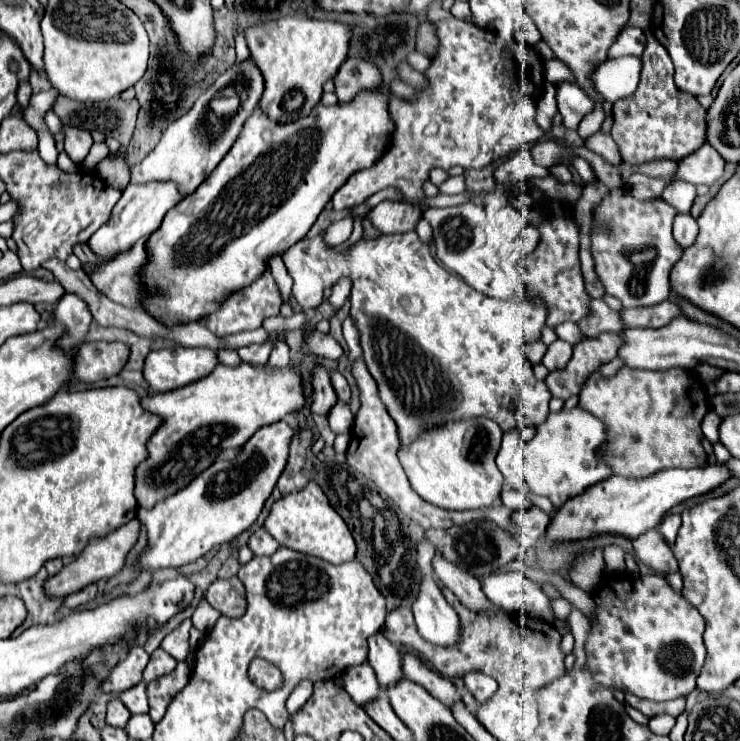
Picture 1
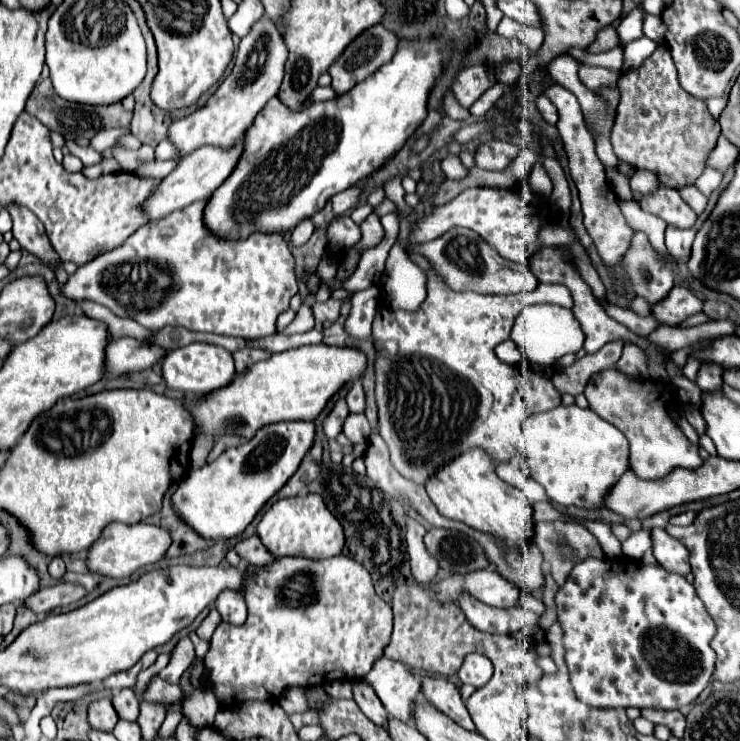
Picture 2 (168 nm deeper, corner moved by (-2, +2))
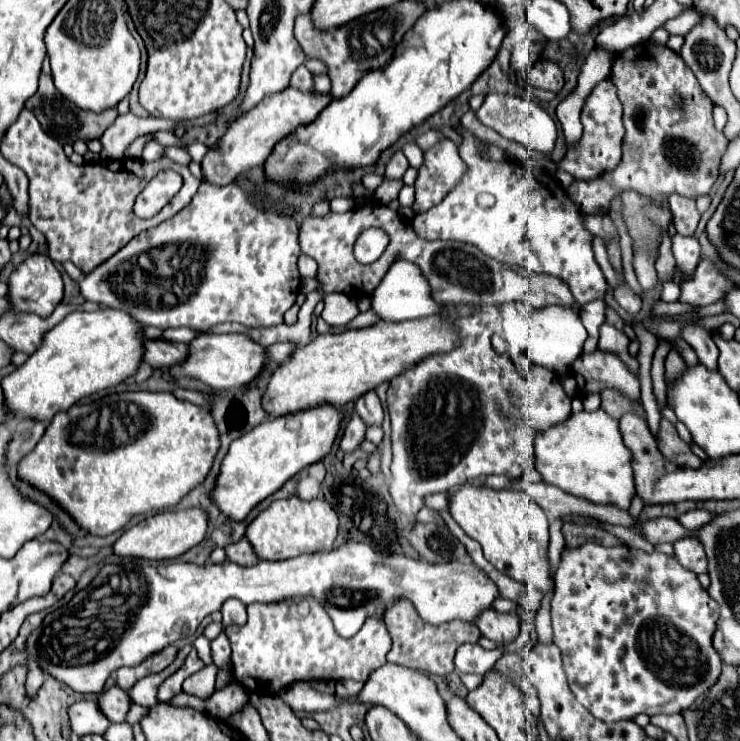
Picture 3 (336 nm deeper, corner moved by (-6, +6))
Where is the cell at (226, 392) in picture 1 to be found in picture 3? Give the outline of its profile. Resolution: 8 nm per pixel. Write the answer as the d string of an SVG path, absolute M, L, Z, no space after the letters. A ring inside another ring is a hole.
M429 316L411 322L383 322L361 330L341 334L317 334L307 346L295 348L291 358L283 362L269 378L261 396L261 406L267 416L285 416L291 412L309 410L319 404L343 406L355 402L367 390L401 374L407 366L431 354L447 352L457 346L457 332L439 316Z

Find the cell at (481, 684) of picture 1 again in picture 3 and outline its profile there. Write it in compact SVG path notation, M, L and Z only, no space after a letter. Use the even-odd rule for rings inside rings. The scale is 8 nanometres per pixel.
M461 644L455 654L455 668L459 674L483 676L505 653L504 647L485 650L479 644Z

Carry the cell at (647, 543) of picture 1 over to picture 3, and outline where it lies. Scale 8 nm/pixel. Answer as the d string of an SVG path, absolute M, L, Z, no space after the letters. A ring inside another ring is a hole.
M681 538L677 542L673 542L673 550L675 550L675 558L677 562L695 572L695 574L701 574L701 572L707 572L707 558L703 554L703 546L701 542L697 542L697 538Z

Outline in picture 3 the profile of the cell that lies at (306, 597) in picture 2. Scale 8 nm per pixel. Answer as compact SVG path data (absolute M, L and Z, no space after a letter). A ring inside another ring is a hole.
M297 596L287 602L251 604L247 606L249 620L243 626L227 626L225 634L231 640L233 676L239 684L251 690L279 692L299 680L361 680L381 668L391 650L391 636L381 616L369 616L363 628L353 638L339 638L329 614L311 596Z

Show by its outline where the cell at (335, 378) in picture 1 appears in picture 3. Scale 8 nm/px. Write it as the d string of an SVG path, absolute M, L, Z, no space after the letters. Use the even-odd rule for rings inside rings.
M369 390L363 396L359 396L355 400L353 408L363 418L365 424L381 424L383 422L383 408L381 408L381 402L379 402L375 390Z

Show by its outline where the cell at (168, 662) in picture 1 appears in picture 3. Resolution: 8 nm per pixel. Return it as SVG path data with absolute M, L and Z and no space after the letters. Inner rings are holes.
M227 684L223 690L213 692L209 698L195 698L191 694L177 694L175 698L169 700L171 706L185 706L185 708L197 708L205 710L213 718L227 720L227 716L233 716L235 710L239 710L245 702L249 700L247 692L239 684Z

